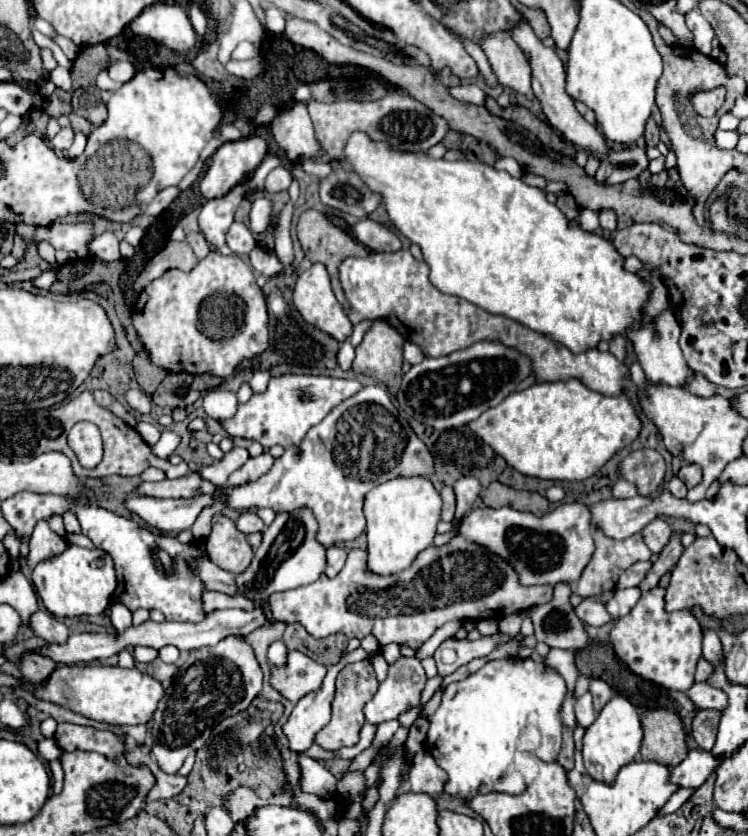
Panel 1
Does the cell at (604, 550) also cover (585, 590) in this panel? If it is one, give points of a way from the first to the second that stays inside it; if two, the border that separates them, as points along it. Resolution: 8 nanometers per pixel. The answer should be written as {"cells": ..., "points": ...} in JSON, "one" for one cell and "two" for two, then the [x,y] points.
{"cells":"one","points":[[593,576]]}

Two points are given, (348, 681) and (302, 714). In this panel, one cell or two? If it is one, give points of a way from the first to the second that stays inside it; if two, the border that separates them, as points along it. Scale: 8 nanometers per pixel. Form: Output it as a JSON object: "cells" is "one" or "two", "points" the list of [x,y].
{"cells":"two","points":[[315,742],[317,733],[324,729],[325,725],[331,720],[332,704],[336,693],[336,680],[339,673],[347,665],[361,662],[369,657]]}

